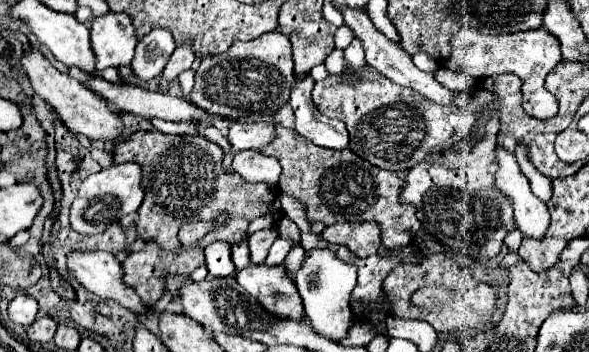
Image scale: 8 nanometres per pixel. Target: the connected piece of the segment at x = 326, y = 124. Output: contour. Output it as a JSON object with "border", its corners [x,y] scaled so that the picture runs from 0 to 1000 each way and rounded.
{"border":[[[521,213],[514,224],[504,224],[494,253],[491,293],[504,332],[501,366],[508,384],[521,389],[528,406],[535,406],[542,418],[586,423],[593,412],[593,384],[589,384],[586,349],[542,321],[542,310],[531,298],[531,281],[528,281],[531,236],[535,230]]]}

